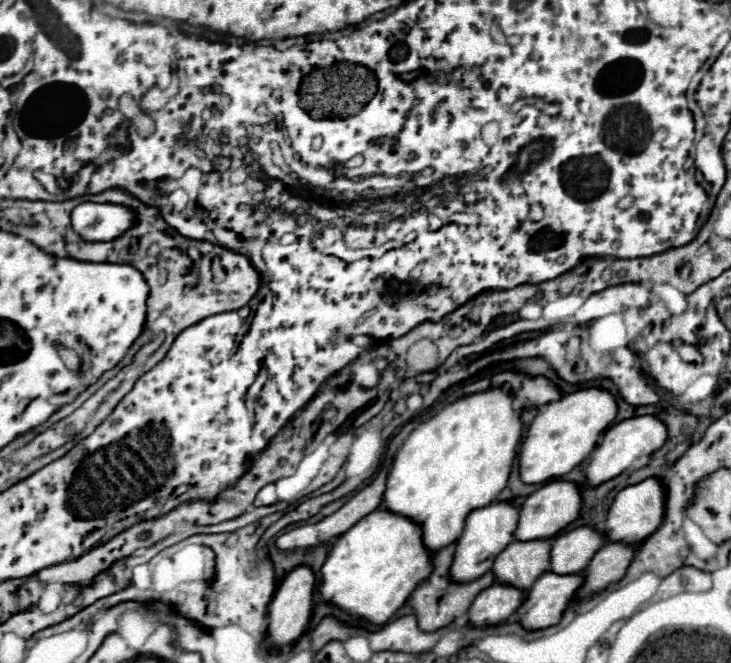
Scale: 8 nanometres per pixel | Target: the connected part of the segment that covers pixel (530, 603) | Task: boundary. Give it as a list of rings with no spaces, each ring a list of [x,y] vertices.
[[[544,572],[534,584],[532,588],[526,592],[526,602],[520,608],[520,622],[526,630],[538,630],[538,628],[548,628],[554,626],[562,620],[564,610],[568,608],[568,604],[576,598],[578,590],[584,584],[584,576],[582,574],[562,574],[558,576],[556,572]]]

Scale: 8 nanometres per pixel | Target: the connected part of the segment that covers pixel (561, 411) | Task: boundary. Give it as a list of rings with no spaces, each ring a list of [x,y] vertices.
[[[596,386],[564,394],[560,400],[544,404],[520,446],[520,478],[526,484],[542,484],[568,474],[588,458],[602,432],[616,420],[616,414],[618,406],[614,396]]]

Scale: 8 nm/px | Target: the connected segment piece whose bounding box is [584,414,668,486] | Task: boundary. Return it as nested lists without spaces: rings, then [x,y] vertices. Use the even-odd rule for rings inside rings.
[[[634,416],[634,418],[628,418],[628,420],[622,420],[618,424],[614,424],[612,428],[608,428],[604,432],[604,436],[600,438],[592,458],[588,460],[588,464],[584,466],[584,472],[586,472],[586,478],[588,478],[588,484],[590,486],[598,486],[618,474],[622,474],[626,468],[632,466],[632,462],[644,454],[652,454],[656,452],[668,438],[668,430],[664,426],[662,420],[658,420],[656,416]]]

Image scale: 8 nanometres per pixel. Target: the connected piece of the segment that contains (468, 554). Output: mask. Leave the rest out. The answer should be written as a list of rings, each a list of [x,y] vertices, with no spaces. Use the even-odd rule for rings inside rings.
[[[512,500],[492,502],[484,508],[476,508],[474,512],[470,512],[470,516],[466,518],[464,532],[456,544],[456,554],[454,554],[454,562],[450,568],[450,576],[462,582],[462,580],[474,580],[486,574],[490,570],[490,564],[494,564],[494,556],[498,556],[498,552],[502,552],[502,548],[506,548],[506,544],[514,540],[514,528],[518,526],[518,512],[520,508]]]

